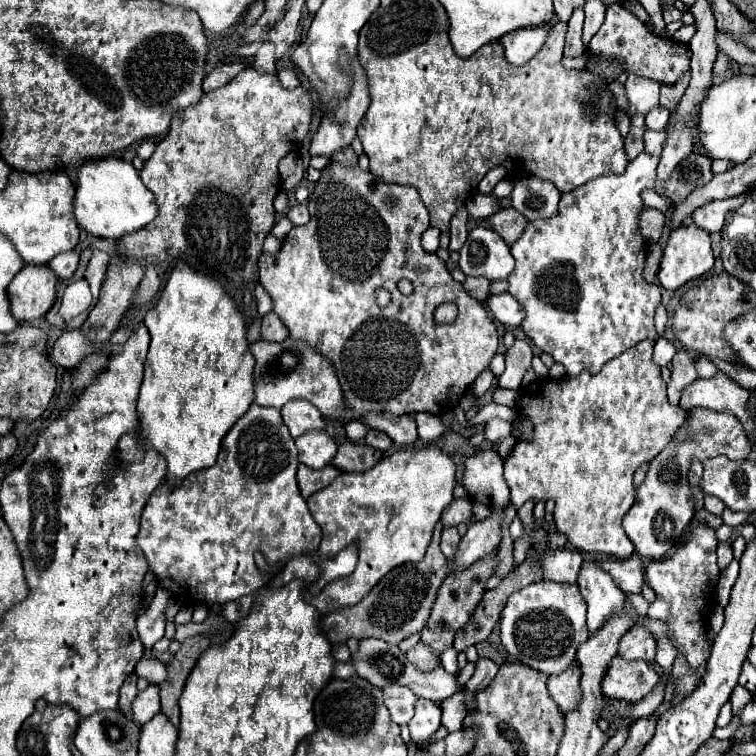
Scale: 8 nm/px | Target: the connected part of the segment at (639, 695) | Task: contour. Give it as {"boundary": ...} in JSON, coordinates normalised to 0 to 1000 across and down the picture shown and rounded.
{"boundary":[[[820,868],[810,870],[804,892],[796,899],[796,915],[804,923],[844,929],[870,905],[870,892],[862,878],[852,873],[831,876]]]}

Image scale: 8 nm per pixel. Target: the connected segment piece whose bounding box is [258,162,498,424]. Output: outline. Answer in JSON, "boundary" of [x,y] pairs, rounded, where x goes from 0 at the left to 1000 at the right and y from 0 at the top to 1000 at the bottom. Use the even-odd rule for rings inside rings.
{"boundary":[[[437,214],[418,241],[415,257],[407,262],[407,278],[410,294],[386,302],[373,317],[368,336],[347,336],[341,341],[341,360],[344,376],[360,394],[360,413],[373,421],[384,447],[402,450],[442,481],[460,540],[458,550],[447,556],[458,561],[463,553],[484,545],[521,550],[595,545],[619,519],[622,508],[648,487],[648,476],[659,460],[659,442],[640,402],[614,386],[611,376],[595,365],[587,344],[558,331],[556,312],[569,296],[553,251],[537,243],[503,241],[479,230],[471,220],[455,222],[447,214]],[[513,257],[524,262],[521,272],[508,267]],[[532,368],[548,376],[542,392],[534,392],[524,381]],[[500,381],[519,389],[516,402],[508,407],[497,402]],[[587,399],[606,402],[606,418],[598,429],[577,429],[571,421],[577,405]]]}

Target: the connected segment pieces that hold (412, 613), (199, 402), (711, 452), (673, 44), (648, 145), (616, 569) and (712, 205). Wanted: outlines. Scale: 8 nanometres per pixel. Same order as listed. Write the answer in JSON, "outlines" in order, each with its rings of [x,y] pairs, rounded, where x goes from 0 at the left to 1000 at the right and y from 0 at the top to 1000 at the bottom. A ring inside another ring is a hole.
{"outlines":[[[[582,687],[577,692],[563,735],[556,743],[537,743],[537,746],[521,751],[474,799],[455,802],[455,804],[423,817],[423,831],[439,852],[455,849],[463,841],[471,841],[471,844],[495,841],[513,852],[529,852],[534,844],[540,844],[548,836],[556,836],[563,828],[571,799],[577,794],[577,780],[585,772],[585,767],[590,765],[590,743],[593,741],[582,730],[585,697]]],[[[235,347],[233,354],[225,360],[214,389],[206,405],[196,410],[190,429],[196,429],[201,450],[190,481],[190,503],[180,532],[185,558],[180,571],[172,571],[159,579],[153,608],[161,614],[180,611],[188,606],[190,587],[198,587],[209,601],[217,603],[222,614],[220,638],[225,638],[228,643],[238,643],[241,635],[257,622],[283,616],[296,574],[333,534],[336,474],[325,450],[323,418],[312,407],[310,397],[283,368],[257,360],[243,347]]],[[[921,537],[910,540],[907,548],[910,553],[899,566],[899,571],[905,571],[907,577],[899,579],[894,574],[884,585],[884,590],[860,608],[854,635],[841,648],[841,661],[823,690],[841,730],[865,741],[878,738],[892,722],[897,722],[907,696],[918,683],[918,659],[910,643],[910,622],[915,608],[931,611],[934,606],[944,606],[952,601],[963,603],[966,608],[987,608],[995,595],[995,585],[989,582],[981,561],[966,542],[947,545],[939,540]]],[[[823,5],[804,8],[802,26],[794,40],[783,48],[778,69],[796,74],[802,79],[817,79],[825,85],[831,98],[862,103],[873,111],[892,111],[905,95],[913,93],[913,63],[892,50],[876,50],[865,42],[857,42],[854,32],[847,29],[836,16],[823,11]]],[[[854,172],[852,175],[852,198],[862,206],[873,206],[876,204],[876,190],[881,185],[881,172],[876,175],[865,175],[865,172]]],[[[836,735],[833,741],[794,741],[791,743],[796,749],[796,754],[802,754],[815,775],[825,783],[825,786],[844,786],[849,783],[849,772],[852,772],[852,746],[844,735]]],[[[987,254],[979,259],[966,259],[958,265],[937,267],[934,272],[926,272],[923,278],[918,278],[915,291],[921,299],[931,302],[934,307],[952,307],[958,294],[960,294],[960,280],[981,272],[984,265],[987,265]]]]}

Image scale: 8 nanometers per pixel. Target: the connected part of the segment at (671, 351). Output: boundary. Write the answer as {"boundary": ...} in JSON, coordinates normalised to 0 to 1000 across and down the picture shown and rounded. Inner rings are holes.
{"boundary":[[[870,447],[868,458],[865,458],[865,479],[870,484],[884,484],[889,479],[892,468],[894,468],[894,458],[881,447]]]}

